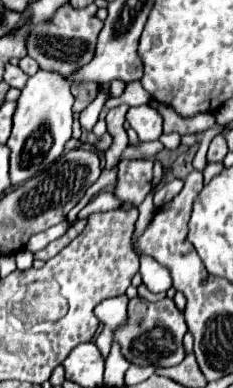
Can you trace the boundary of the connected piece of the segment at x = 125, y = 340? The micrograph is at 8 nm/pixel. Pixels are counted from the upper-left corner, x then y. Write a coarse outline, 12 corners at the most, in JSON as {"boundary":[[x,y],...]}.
{"boundary":[[165,297],[129,301],[117,331],[137,365],[183,361],[183,311]]}

